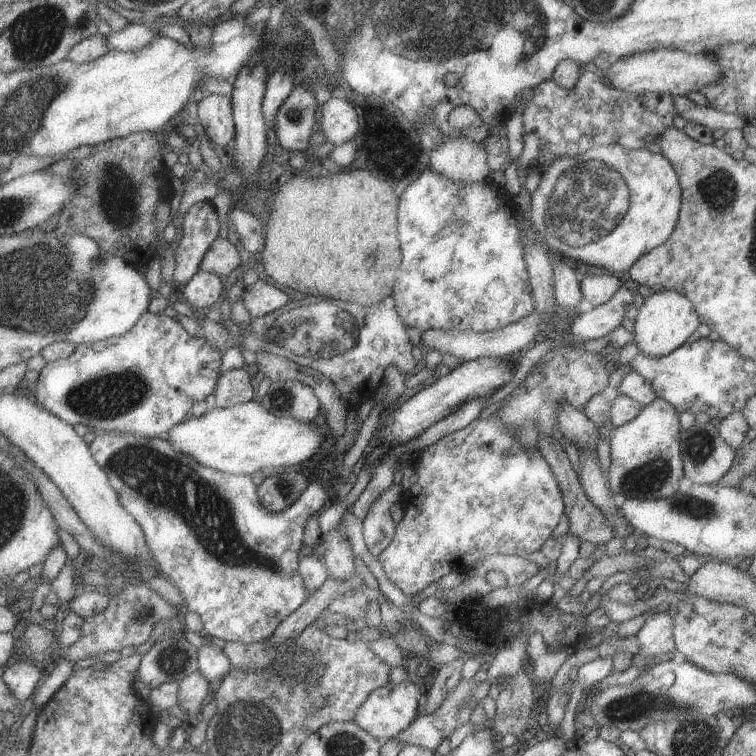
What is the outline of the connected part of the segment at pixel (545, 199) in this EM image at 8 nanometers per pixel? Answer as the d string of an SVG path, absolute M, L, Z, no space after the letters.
M620 144L600 145L588 149L581 155L560 156L558 160L554 160L554 163L542 169L542 171L540 186L538 186L538 190L532 193L532 208L529 212L529 219L531 220L531 225L535 228L537 237L545 242L546 246L560 253L562 259L568 258L569 260L579 262L584 267L602 267L605 271L617 272L626 277L626 273L631 270L636 260L664 244L678 224L681 211L682 189L680 188L679 178L674 167L662 153L652 153L647 148L627 149Z

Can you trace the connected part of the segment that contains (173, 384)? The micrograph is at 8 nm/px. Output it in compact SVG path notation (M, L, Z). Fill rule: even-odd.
M148 311L147 314L143 316L143 319L136 324L136 328L133 328L128 334L114 336L94 344L82 344L70 358L48 362L41 372L41 378L38 380L35 392L38 396L38 400L44 405L44 408L56 413L56 416L60 416L60 418L67 420L70 424L85 424L91 429L105 430L108 433L118 431L166 438L172 428L186 422L186 420L192 416L192 408L194 408L196 402L208 400L212 394L217 392L220 379L223 376L223 374L220 374L222 355L223 352L221 350L218 350L211 342L208 342L206 335L202 336L201 334L200 338L190 336L190 332L184 328L184 324L180 322L180 318L176 320L176 318L172 318L172 316L168 316L168 314L164 312L152 314L152 312Z

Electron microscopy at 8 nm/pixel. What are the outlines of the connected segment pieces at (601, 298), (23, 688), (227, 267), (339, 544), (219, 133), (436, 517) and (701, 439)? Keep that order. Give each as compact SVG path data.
M582 274L580 281L583 298L593 307L608 304L622 288L614 274Z
M20 661L8 668L3 674L8 686L14 690L18 700L24 703L34 696L38 684L43 684L48 670L28 662Z
M220 237L212 250L208 252L203 262L203 270L220 274L231 281L237 273L237 269L244 264L247 254L244 250L236 248L229 238Z
M338 527L323 538L325 548L325 562L332 578L348 582L356 576L356 552L352 542L348 540Z
M208 94L199 104L198 114L208 138L220 146L228 146L237 138L237 120L233 95Z
M500 416L477 418L464 430L445 436L422 453L419 491L403 495L405 515L398 524L394 542L379 557L387 576L407 596L424 592L430 584L452 572L468 573L480 562L496 554L528 558L544 548L568 512L563 487L551 462L540 448L528 448L520 442Z
M711 423L693 424L687 430L680 431L680 450L683 456L685 476L696 484L716 483L732 466L736 450L720 436L718 427Z

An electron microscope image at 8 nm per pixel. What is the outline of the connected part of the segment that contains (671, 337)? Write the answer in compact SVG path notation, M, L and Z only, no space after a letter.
M663 290L644 300L635 322L635 341L638 350L652 358L666 356L680 348L700 325L695 306L679 292Z

